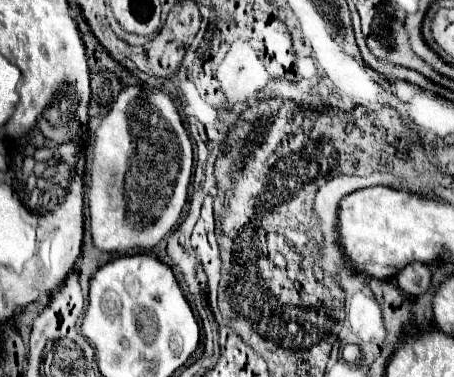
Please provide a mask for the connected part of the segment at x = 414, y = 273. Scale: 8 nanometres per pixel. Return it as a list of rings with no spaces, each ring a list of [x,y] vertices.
[[[415,262],[415,264],[409,264],[405,266],[397,276],[397,286],[407,292],[409,296],[419,296],[423,292],[427,292],[429,288],[429,282],[431,282],[431,270],[427,264],[421,264],[421,262]]]

